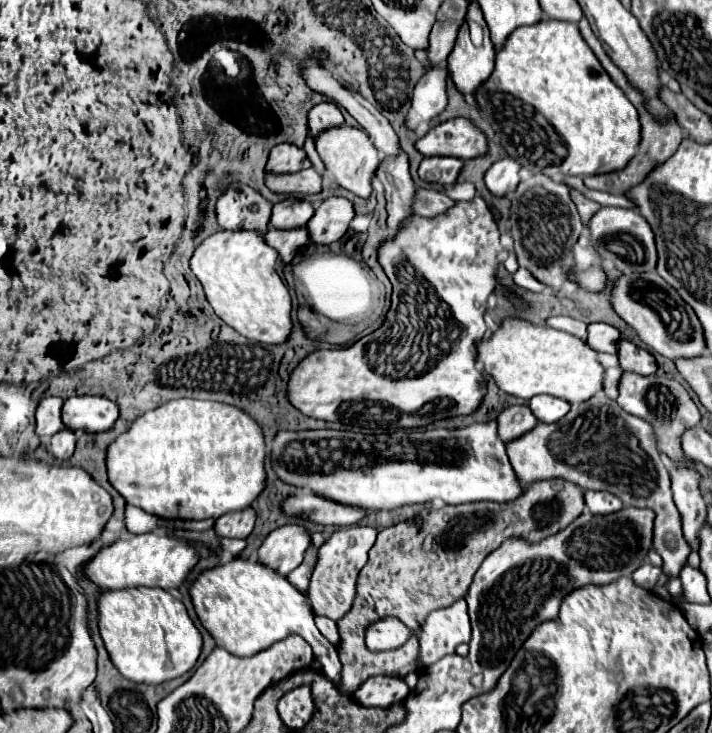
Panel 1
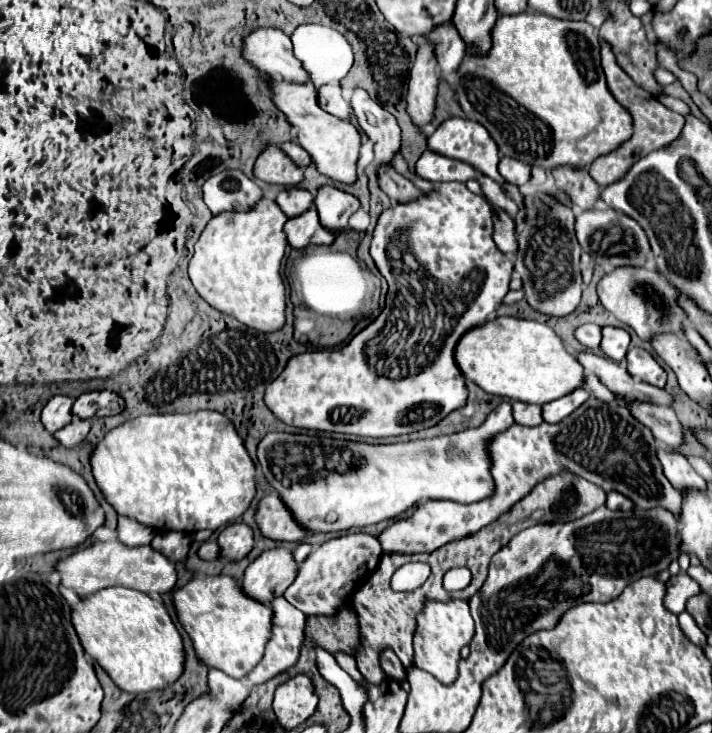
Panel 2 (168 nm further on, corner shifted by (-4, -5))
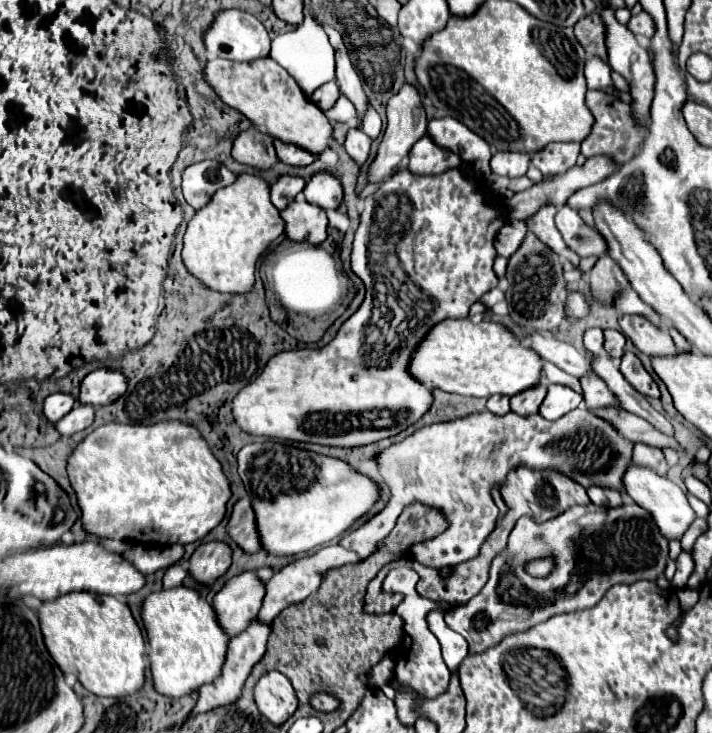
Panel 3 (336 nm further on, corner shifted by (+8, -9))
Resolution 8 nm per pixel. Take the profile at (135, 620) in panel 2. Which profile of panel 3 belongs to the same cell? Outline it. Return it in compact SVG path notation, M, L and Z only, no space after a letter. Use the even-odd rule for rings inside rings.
M68 592L68 596L60 596L56 600L42 602L36 610L40 616L40 632L44 636L44 646L48 654L56 662L56 666L68 674L76 674L78 682L96 696L128 696L136 692L144 684L144 670L146 670L146 642L132 618L130 608L126 602L118 600L116 596L104 596L96 592Z

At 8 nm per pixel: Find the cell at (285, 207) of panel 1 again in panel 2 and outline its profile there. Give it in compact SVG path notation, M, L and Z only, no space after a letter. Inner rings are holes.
M290 188L290 190L282 190L276 198L276 204L280 206L280 210L288 216L288 218L296 218L304 212L308 212L308 208L312 208L314 204L314 196L306 190L300 188Z

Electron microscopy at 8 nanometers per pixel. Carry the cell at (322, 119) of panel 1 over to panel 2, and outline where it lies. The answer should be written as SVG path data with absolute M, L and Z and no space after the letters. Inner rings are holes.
M322 86L318 90L318 104L322 110L338 116L338 118L348 118L350 116L350 104L342 98L340 86Z

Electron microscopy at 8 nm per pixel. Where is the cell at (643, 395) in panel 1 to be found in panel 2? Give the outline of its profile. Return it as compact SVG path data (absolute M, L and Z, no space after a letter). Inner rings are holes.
M580 352L576 354L576 358L580 360L580 364L584 364L586 370L594 372L614 394L620 392L620 396L628 396L628 400L648 400L648 404L674 404L672 394L668 394L664 388L656 388L652 384L644 384L642 380L632 378L624 366L608 360L606 356Z

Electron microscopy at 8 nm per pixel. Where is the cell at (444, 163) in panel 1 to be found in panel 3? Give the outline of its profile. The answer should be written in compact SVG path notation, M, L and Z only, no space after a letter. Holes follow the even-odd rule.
M424 134L410 150L408 170L416 174L436 174L450 168L458 168L460 164L460 156L448 152L446 148L440 148L428 134Z

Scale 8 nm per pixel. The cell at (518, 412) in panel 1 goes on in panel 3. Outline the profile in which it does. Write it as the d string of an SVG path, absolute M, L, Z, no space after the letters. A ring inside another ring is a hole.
M538 384L536 388L528 388L528 392L520 392L510 398L512 412L516 412L520 416L528 416L532 412L538 412L544 396L546 396L546 384Z

